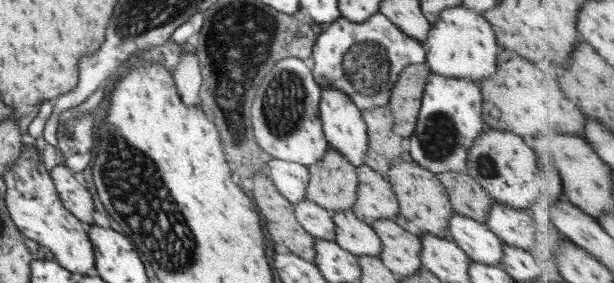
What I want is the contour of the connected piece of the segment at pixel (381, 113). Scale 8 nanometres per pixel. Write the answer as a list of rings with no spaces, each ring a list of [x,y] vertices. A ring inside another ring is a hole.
[[[386,106],[362,110],[361,117],[366,125],[368,148],[364,164],[386,178],[390,164],[398,158],[409,158],[407,151],[400,145],[401,137],[393,131],[392,113]]]

